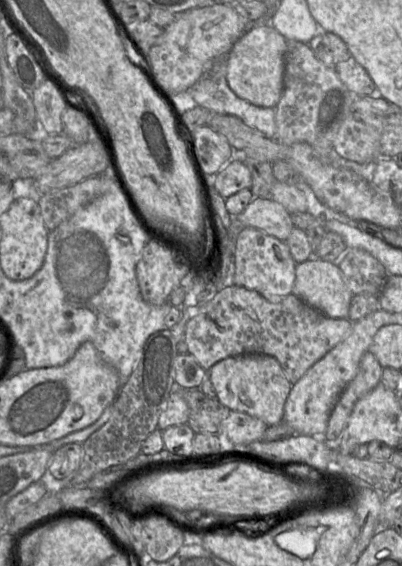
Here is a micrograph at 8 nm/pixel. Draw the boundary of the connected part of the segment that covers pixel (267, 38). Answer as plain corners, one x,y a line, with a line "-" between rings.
270,24
248,29
227,55
226,79
240,98
260,107
275,108
284,88
284,54
287,40

